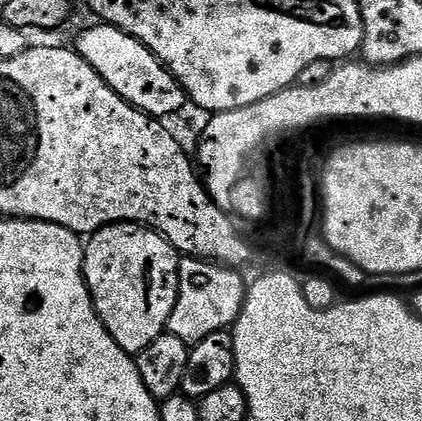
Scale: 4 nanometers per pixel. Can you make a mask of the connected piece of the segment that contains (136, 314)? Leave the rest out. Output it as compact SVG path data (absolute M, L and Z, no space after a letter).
M107 224L87 237L84 244L84 280L88 283L88 293L110 338L114 338L122 350L130 354L146 350L146 346L150 346L150 342L154 342L154 338L161 336L167 329L178 294L180 261L181 257L172 243L143 224Z

